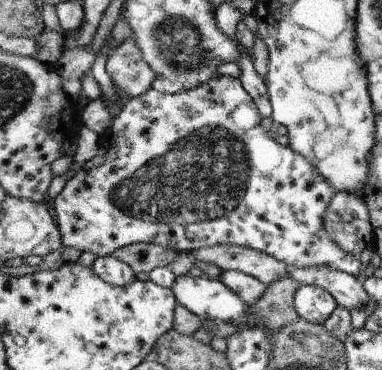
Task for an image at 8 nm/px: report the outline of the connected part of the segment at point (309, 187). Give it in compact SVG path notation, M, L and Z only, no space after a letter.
M216 76L205 85L183 93L169 95L152 89L141 97L133 97L114 120L112 130L101 135L100 150L97 156L85 163L67 182L67 187L61 190L62 194L55 201L56 221L62 231L66 248L80 249L83 252L92 251L99 254L99 257L107 257L134 243L154 243L177 253L194 253L203 247L236 245L270 255L285 263L287 267L303 269L327 266L355 277L361 275L360 258L343 251L338 246L338 242L330 237L324 225L328 207L334 198L334 188L305 155L298 154L289 146L277 144L273 138L269 138L265 134L265 130L261 128L259 110L251 96L243 89L239 79Z

